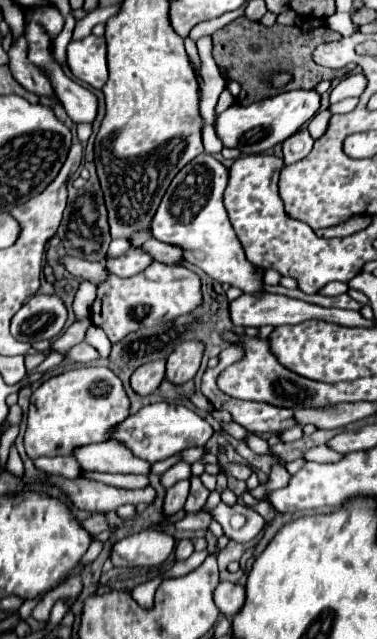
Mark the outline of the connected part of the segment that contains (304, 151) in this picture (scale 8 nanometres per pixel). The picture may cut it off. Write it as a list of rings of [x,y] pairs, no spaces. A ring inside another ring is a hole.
[[[301,130],[297,134],[293,134],[291,138],[287,138],[283,142],[283,160],[285,164],[293,164],[301,158],[305,158],[313,148],[313,140],[309,138],[307,130]]]

